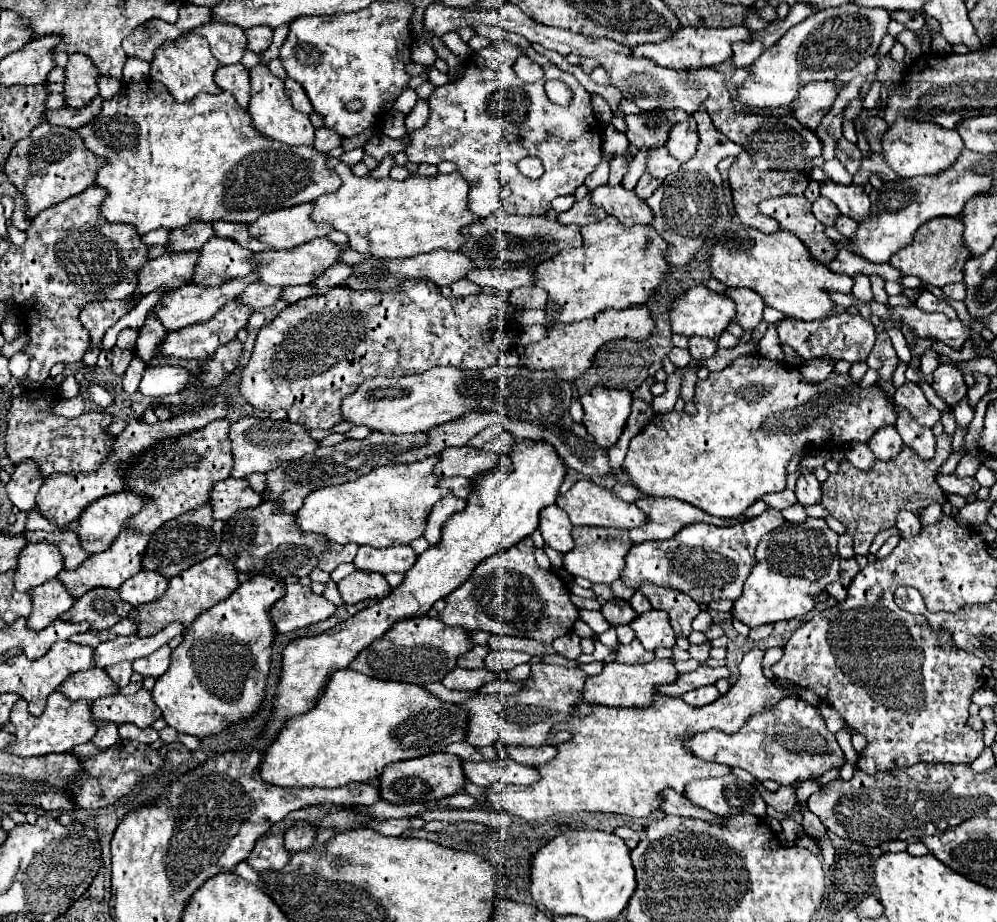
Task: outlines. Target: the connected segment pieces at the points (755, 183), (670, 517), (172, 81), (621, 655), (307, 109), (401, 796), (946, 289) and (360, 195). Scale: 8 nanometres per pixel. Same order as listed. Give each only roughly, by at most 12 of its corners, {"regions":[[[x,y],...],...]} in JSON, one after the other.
{"regions":[[[742,151],[728,169],[736,217],[776,233],[758,211],[766,197],[802,195],[804,173],[760,171]],[[678,499],[636,501],[648,521],[630,529],[632,543],[670,539],[690,523],[736,525]],[[194,33],[156,51],[150,77],[178,103],[220,93],[220,63]],[[638,639],[618,645],[618,663],[646,663],[654,659]],[[290,77],[284,79],[286,95],[294,109],[306,113],[314,111],[300,83]],[[460,757],[390,763],[380,797],[394,805],[434,801],[464,789]],[[950,283],[942,293],[950,299],[964,299],[964,283]],[[458,171],[356,177],[312,221],[358,253],[404,259],[468,241],[478,221]]]}

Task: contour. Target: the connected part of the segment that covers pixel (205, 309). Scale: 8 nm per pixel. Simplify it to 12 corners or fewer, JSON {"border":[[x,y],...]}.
{"border":[[256,273],[222,287],[182,285],[166,293],[154,315],[168,331],[208,321]]}

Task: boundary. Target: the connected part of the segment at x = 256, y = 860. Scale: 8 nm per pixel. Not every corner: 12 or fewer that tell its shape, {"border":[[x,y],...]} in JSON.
{"border":[[264,833],[248,863],[260,873],[290,859],[284,833]]}

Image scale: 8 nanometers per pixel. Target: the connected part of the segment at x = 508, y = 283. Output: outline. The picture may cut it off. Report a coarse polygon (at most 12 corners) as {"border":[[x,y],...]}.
{"border":[[472,269],[468,281],[510,293],[530,285],[532,273],[518,269]]}

